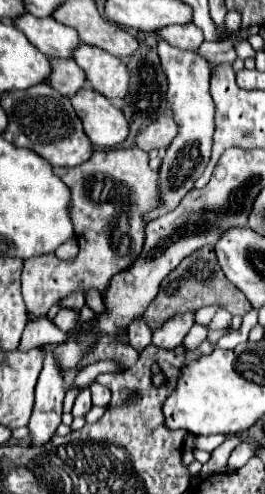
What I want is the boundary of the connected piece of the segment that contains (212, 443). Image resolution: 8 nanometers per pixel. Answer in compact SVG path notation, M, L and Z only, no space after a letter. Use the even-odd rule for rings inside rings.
M207 435L207 437L195 437L195 449L203 449L203 451L213 451L217 449L221 443L225 441L223 435Z

